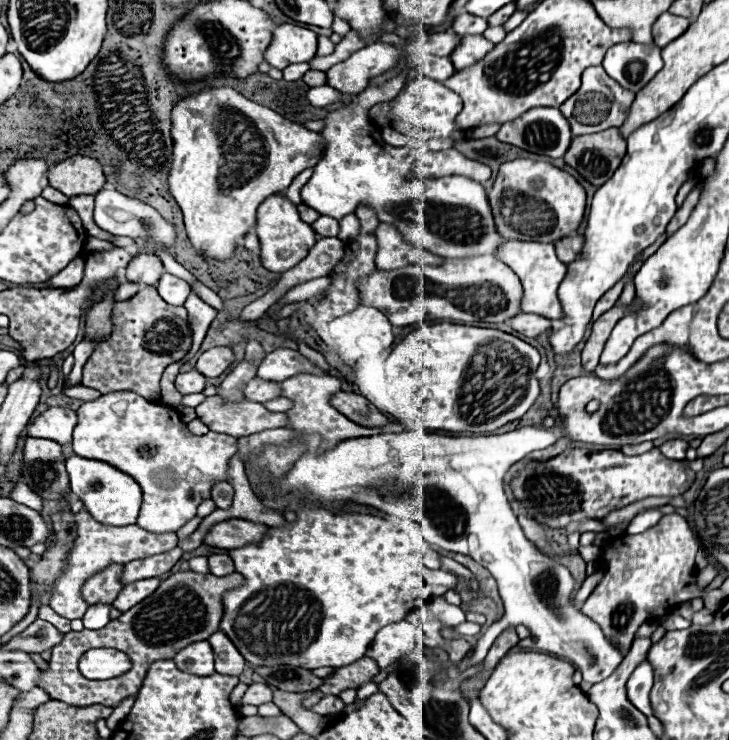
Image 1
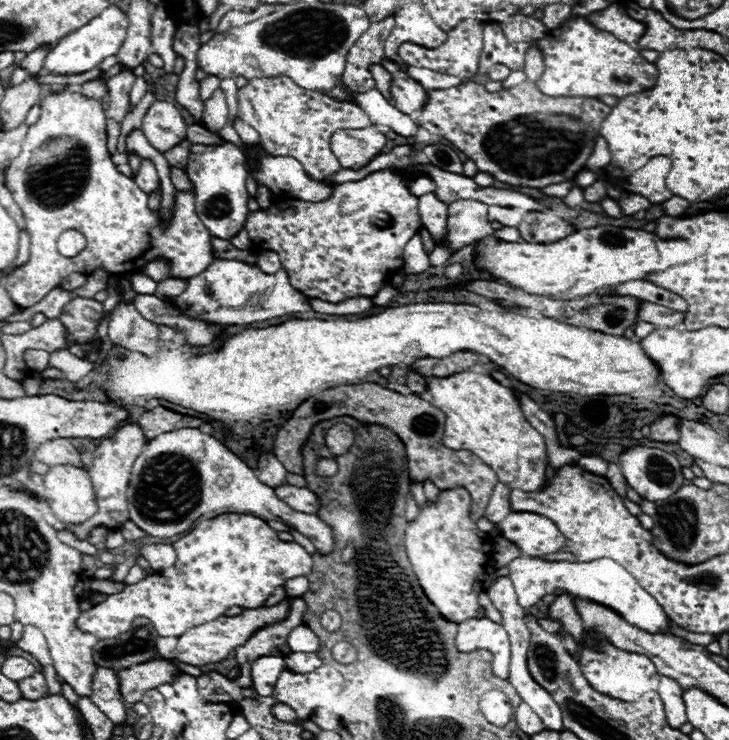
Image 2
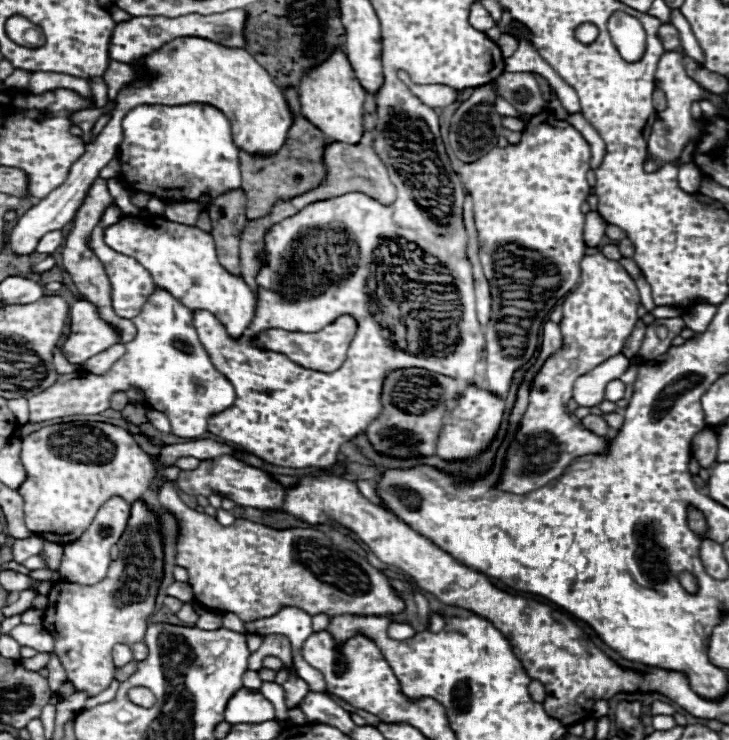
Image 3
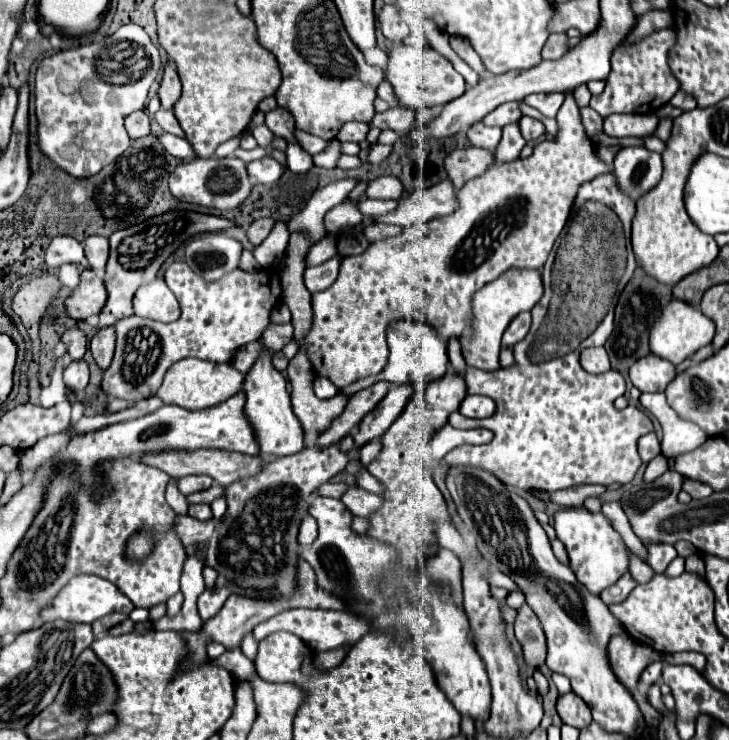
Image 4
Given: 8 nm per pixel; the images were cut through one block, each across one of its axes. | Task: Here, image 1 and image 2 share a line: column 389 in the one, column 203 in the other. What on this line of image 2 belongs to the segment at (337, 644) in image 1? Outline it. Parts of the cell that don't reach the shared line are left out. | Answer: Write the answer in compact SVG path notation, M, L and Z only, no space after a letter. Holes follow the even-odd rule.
M228 512L216 518L204 520L196 524L190 530L190 534L176 540L172 546L176 552L176 562L170 568L164 568L156 572L154 576L148 576L136 584L126 584L122 592L110 594L104 602L82 612L80 618L76 620L76 626L86 634L94 634L98 640L106 640L106 638L116 638L128 632L132 620L142 616L142 618L148 618L156 626L156 632L162 638L170 638L170 636L180 638L186 630L202 626L210 620L216 620L234 606L242 610L262 608L264 602L272 596L274 588L282 586L290 578L308 576L312 572L312 556L300 544L280 540L274 528L270 528L262 518L256 518L250 514Z

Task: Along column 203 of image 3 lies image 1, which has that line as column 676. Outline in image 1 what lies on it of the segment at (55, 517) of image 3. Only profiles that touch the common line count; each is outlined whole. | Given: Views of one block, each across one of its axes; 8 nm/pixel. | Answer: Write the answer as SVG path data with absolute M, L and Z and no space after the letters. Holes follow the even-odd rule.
M668 440L660 446L660 450L670 460L682 460L685 459L685 452L688 447L688 442L684 440Z

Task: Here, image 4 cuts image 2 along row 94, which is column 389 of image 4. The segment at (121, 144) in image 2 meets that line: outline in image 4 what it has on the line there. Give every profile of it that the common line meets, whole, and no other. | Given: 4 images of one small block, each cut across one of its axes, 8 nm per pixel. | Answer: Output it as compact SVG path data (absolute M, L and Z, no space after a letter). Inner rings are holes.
M376 143L371 146L368 155L368 160L381 163L391 154L392 150L393 150L393 146Z

